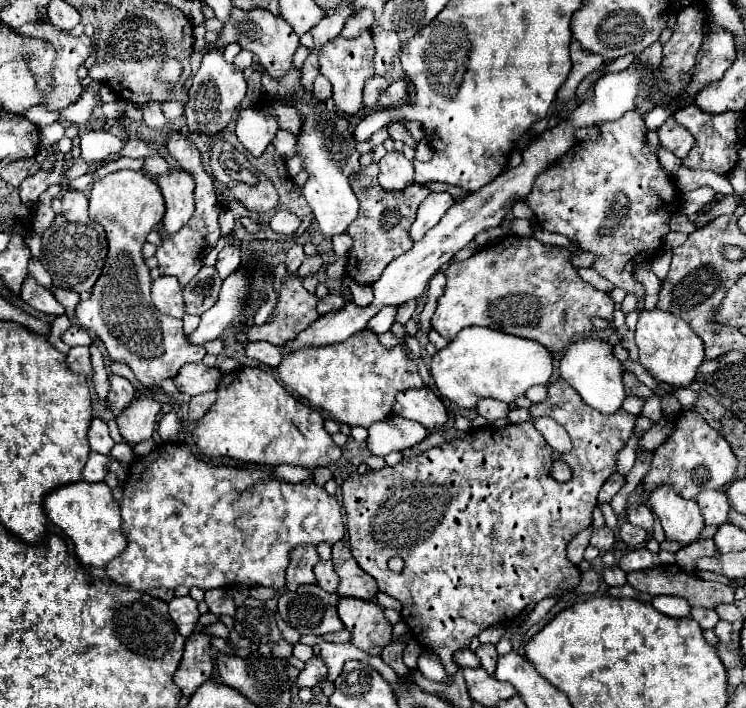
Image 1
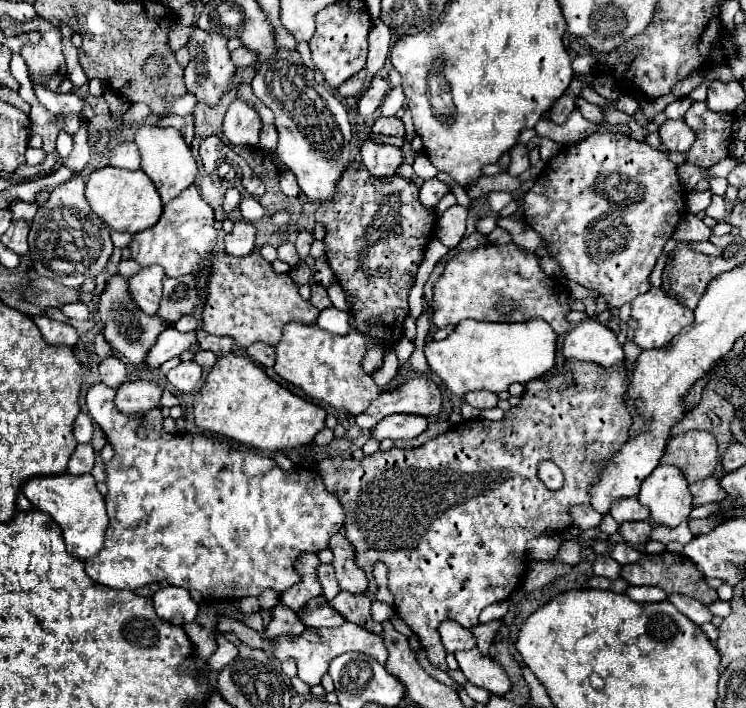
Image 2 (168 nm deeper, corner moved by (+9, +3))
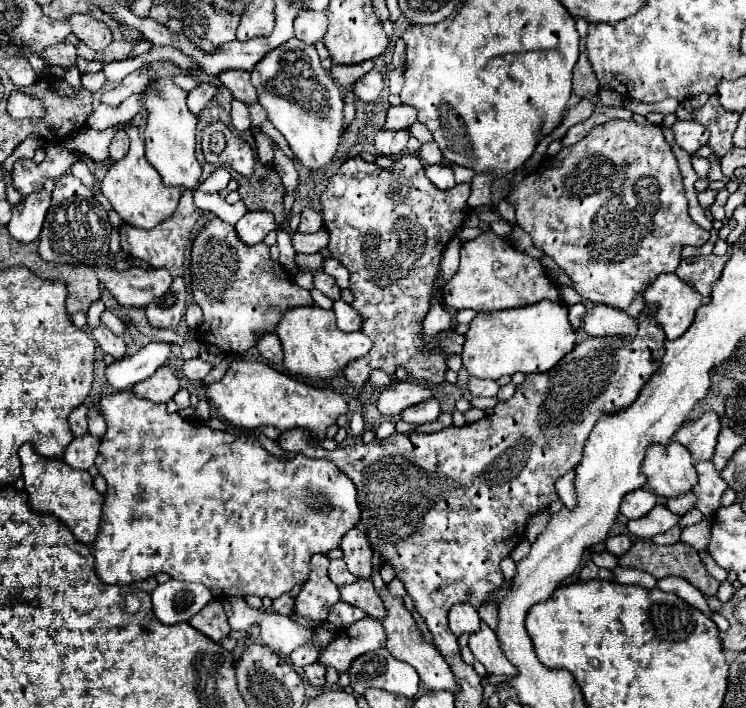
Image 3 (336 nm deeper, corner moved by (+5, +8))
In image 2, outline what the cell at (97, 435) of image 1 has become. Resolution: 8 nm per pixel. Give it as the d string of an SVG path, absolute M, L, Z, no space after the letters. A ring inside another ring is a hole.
M80 413L74 421L74 437L78 443L90 443L92 441L92 435L94 435L94 421L86 415L86 413Z

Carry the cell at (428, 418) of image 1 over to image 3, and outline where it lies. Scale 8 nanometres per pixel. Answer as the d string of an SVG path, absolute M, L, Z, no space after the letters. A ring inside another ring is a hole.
M394 382L378 396L378 410L384 416L398 416L404 408L432 398L434 392L420 382Z

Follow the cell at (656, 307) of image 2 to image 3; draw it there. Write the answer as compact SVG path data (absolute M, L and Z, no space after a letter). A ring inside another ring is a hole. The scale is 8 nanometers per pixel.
M674 272L660 274L644 294L644 302L656 302L660 308L652 314L662 324L668 340L680 338L694 322L696 310L708 300L690 284L682 282Z

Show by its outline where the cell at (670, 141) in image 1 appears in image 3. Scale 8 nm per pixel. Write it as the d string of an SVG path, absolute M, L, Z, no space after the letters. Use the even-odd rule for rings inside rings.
M678 120L672 126L674 132L674 140L688 152L694 154L700 146L704 146L710 138L708 128L704 128L702 124L698 124L696 120Z

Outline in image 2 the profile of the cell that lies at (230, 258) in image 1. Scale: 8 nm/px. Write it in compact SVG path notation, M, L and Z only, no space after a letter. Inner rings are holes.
M240 221L234 225L234 231L226 235L226 253L232 257L244 257L254 247L256 229L252 223Z

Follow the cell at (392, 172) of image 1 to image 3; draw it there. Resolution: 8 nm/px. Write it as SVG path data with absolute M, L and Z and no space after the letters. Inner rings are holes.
M380 130L374 138L374 148L376 148L376 154L380 156L400 156L404 150L406 150L406 144L408 144L408 138L410 138L410 130L398 130L398 132L386 132L386 130Z

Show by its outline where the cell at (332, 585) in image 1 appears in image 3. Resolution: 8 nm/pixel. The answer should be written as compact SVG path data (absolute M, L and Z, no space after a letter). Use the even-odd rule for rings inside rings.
M330 560L330 568L328 568L328 574L330 574L330 580L336 584L336 586L344 586L344 584L352 584L356 582L358 578L352 576L346 568L346 564L342 560Z

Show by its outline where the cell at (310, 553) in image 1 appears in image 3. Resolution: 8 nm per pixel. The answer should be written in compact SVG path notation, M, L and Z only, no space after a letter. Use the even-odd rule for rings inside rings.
M314 554L310 560L310 576L300 594L296 596L294 612L314 624L322 624L328 618L328 610L340 600L338 586L328 578L330 560L324 554Z

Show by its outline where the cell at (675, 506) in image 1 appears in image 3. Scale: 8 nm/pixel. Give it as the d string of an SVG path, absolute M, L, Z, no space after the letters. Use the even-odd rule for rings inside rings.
M670 442L670 446L650 444L644 458L644 474L648 476L650 488L662 496L680 496L684 492L690 492L692 486L698 482L692 454L678 442Z

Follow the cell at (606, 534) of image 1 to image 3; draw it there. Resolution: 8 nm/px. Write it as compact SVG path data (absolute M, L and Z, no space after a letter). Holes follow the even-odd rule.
M566 472L564 476L560 476L556 480L556 492L558 492L558 498L564 502L564 506L572 508L576 506L576 490L574 490L574 472Z

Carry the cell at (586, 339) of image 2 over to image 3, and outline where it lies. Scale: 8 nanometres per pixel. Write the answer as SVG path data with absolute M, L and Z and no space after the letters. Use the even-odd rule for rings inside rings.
M606 304L592 306L584 316L584 330L590 336L632 336L636 334L638 320L628 316L622 308L612 308Z

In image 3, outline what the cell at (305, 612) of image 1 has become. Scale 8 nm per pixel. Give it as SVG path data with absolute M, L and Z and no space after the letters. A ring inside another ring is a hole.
M338 602L330 610L328 624L336 626L336 628L348 628L348 626L352 626L354 622L358 622L362 618L366 618L366 614L360 608L354 608L354 606L346 604L346 602Z

